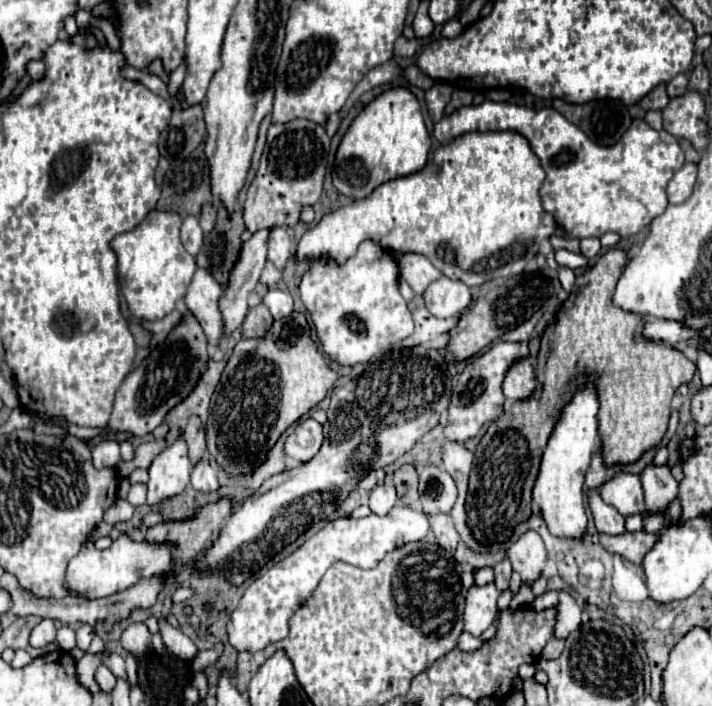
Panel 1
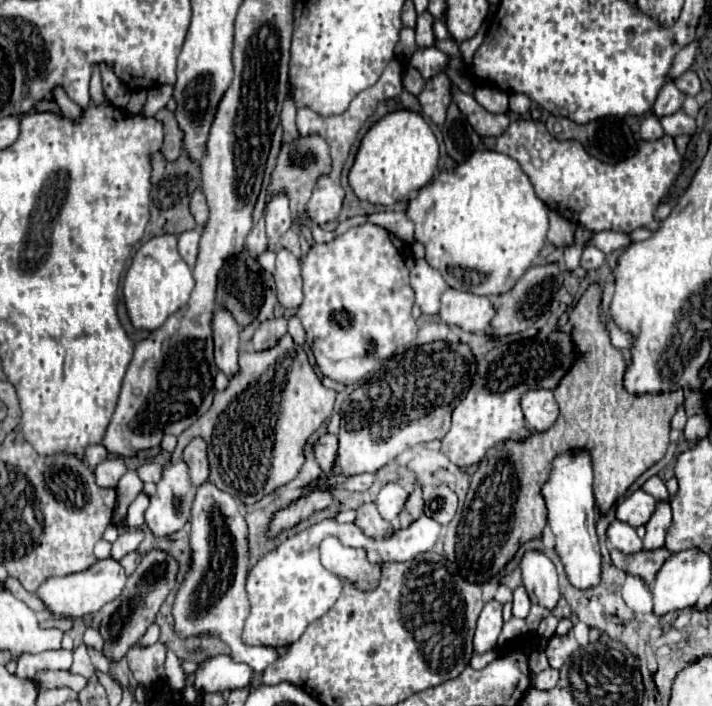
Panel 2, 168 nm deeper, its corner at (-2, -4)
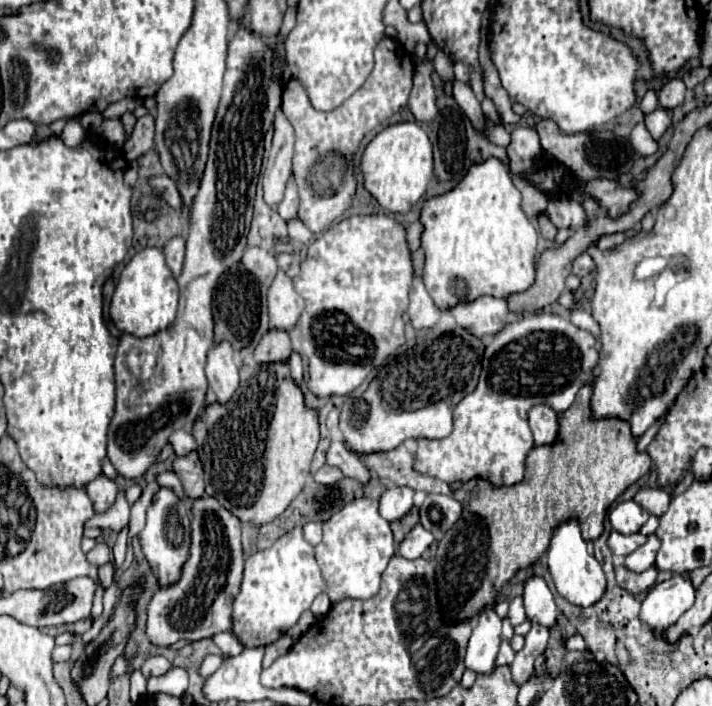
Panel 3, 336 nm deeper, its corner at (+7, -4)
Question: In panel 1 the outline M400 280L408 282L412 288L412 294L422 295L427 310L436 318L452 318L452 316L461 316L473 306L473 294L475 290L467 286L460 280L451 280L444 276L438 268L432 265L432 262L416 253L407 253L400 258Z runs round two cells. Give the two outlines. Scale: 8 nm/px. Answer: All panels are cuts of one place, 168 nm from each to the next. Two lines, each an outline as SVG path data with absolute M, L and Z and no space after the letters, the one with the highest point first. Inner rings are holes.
M407 253L400 258L400 280L408 282L412 288L412 294L424 295L428 285L443 276L442 272L432 265L432 262L416 253Z
M441 276L428 285L423 295L425 306L436 318L461 316L473 306L475 290L460 280Z

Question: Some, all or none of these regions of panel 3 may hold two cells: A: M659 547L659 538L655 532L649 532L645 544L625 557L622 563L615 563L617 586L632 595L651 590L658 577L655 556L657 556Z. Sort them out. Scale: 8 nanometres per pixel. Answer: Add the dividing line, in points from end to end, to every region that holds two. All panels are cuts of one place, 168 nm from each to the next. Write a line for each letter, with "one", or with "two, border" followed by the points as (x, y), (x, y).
A: two, border (621, 563), (630, 570), (637, 572), (654, 567)

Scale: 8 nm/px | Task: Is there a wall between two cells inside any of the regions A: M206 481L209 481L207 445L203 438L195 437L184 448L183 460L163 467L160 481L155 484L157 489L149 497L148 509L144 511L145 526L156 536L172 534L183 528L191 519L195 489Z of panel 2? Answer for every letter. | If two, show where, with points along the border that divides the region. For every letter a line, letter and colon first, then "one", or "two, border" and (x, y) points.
A: two, border (183, 459), (188, 467), (191, 483), (195, 488)

